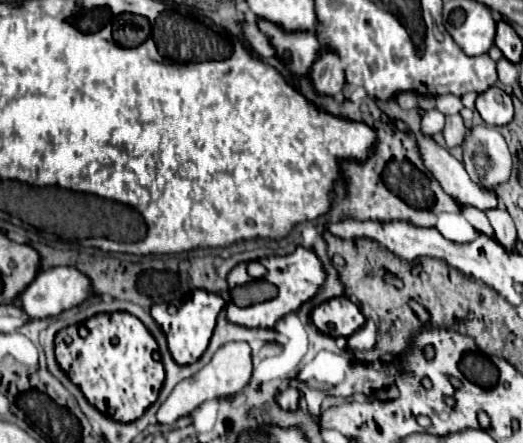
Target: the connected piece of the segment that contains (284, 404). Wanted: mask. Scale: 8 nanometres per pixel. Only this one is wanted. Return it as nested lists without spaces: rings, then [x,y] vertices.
[[[287,387],[277,395],[277,403],[285,411],[293,411],[297,407],[297,401],[299,401],[299,391],[295,387]]]

